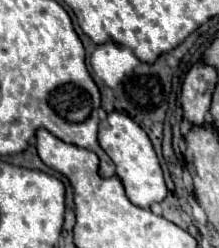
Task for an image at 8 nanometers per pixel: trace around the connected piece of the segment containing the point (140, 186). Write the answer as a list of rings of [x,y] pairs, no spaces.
[[[111,113],[105,121],[99,123],[99,145],[111,157],[117,167],[117,177],[121,179],[127,199],[137,207],[149,207],[155,201],[163,201],[167,197],[167,187],[163,179],[163,171],[159,167],[155,149],[147,137],[147,133],[127,115]]]

